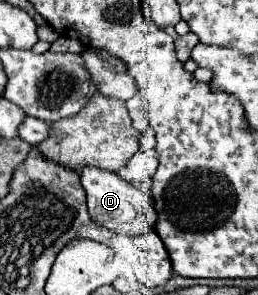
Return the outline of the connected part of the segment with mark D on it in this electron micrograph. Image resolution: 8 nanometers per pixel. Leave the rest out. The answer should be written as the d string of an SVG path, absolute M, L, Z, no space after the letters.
M83 166L81 168L81 186L87 192L87 206L89 206L89 212L91 212L91 218L95 220L95 224L105 226L119 234L139 234L139 232L145 232L147 228L155 226L157 214L151 204L151 198L147 194L143 194L139 188L135 188L133 184L119 178L115 172Z

